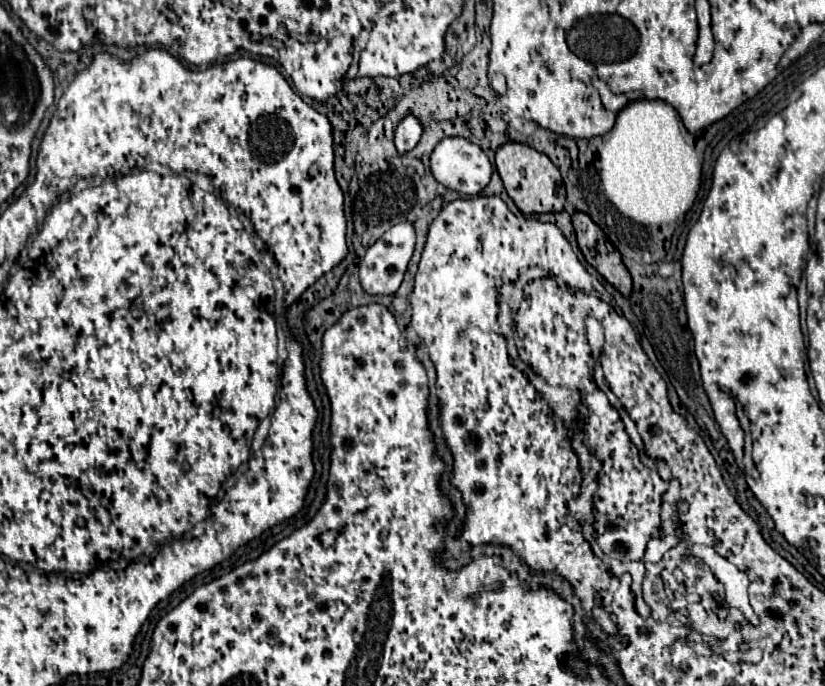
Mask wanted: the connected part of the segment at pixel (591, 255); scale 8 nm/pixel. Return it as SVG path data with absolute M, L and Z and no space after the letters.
M585 213L573 215L573 227L577 233L579 249L587 263L593 265L623 297L629 297L633 291L631 275L623 265L617 249L607 243L605 233Z

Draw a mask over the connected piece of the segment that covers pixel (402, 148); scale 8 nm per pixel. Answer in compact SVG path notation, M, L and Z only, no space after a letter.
M407 115L395 129L395 147L399 153L407 153L411 151L423 133L423 125L419 123L419 119L415 119L413 115Z

